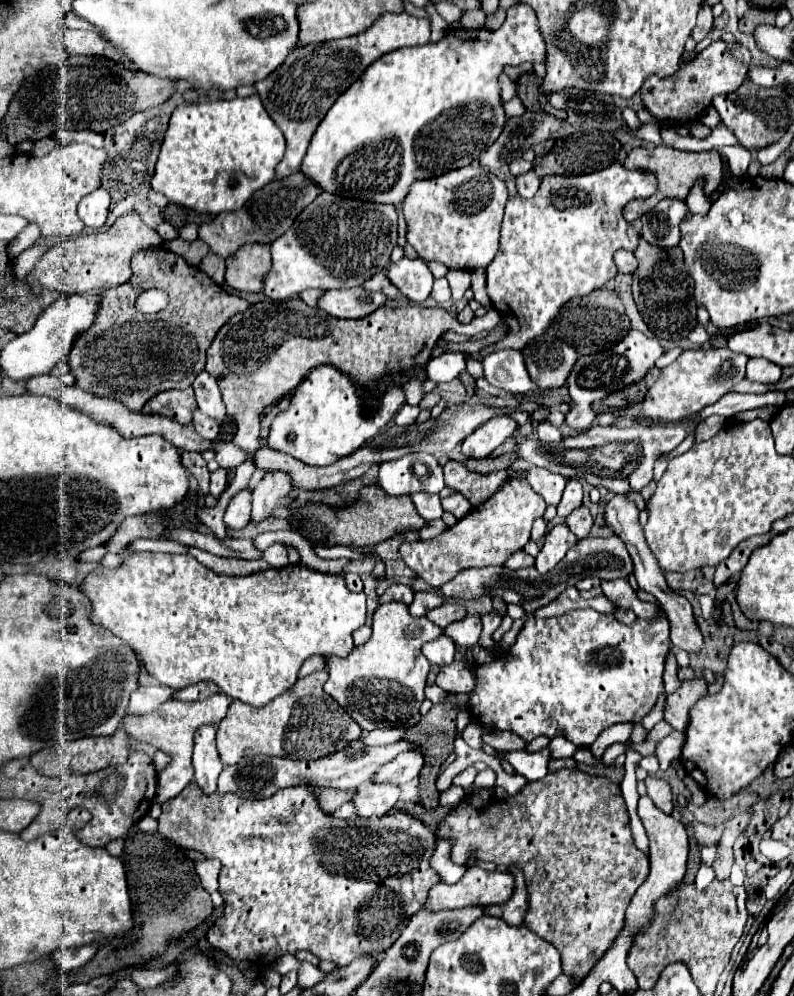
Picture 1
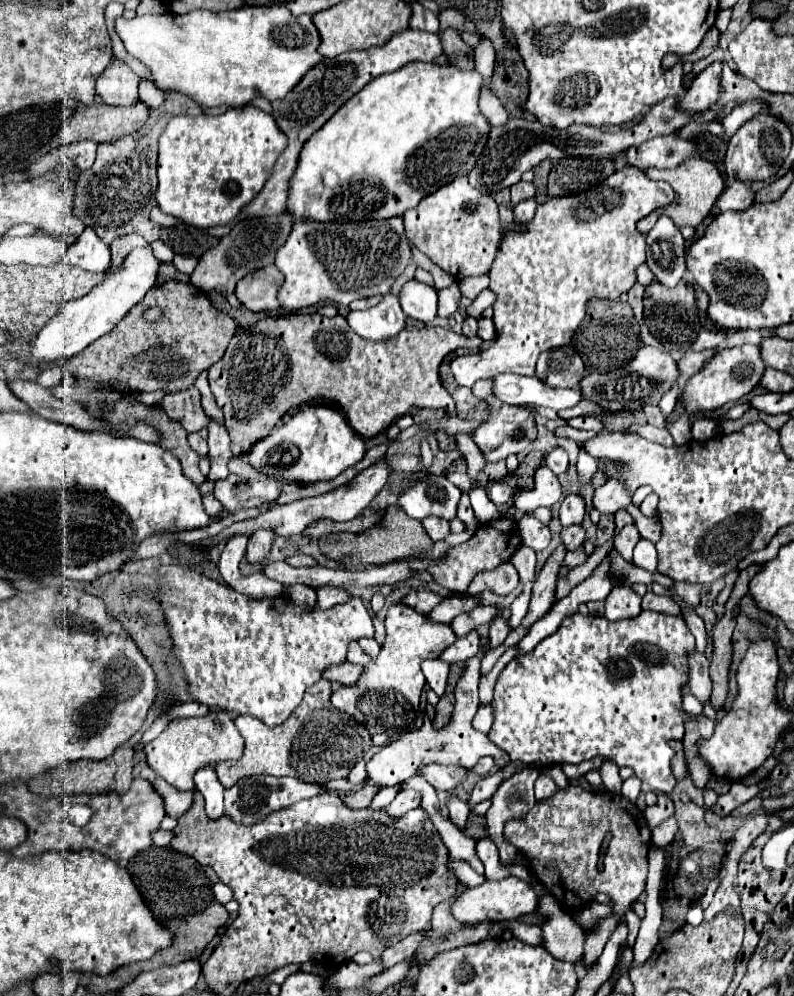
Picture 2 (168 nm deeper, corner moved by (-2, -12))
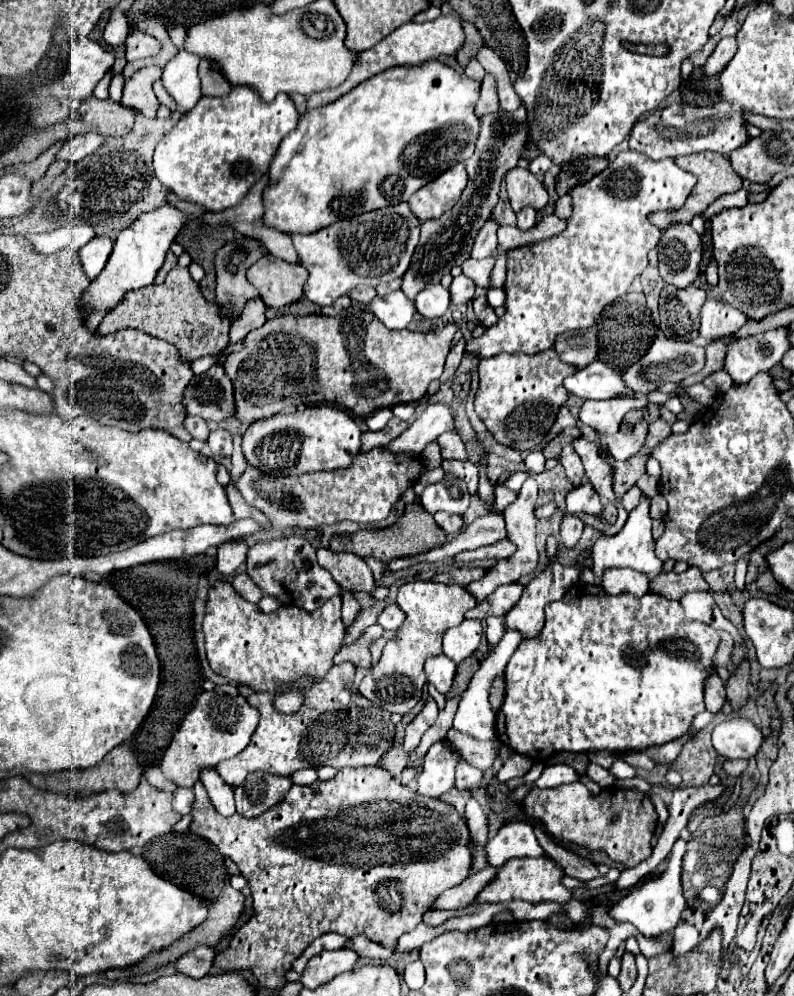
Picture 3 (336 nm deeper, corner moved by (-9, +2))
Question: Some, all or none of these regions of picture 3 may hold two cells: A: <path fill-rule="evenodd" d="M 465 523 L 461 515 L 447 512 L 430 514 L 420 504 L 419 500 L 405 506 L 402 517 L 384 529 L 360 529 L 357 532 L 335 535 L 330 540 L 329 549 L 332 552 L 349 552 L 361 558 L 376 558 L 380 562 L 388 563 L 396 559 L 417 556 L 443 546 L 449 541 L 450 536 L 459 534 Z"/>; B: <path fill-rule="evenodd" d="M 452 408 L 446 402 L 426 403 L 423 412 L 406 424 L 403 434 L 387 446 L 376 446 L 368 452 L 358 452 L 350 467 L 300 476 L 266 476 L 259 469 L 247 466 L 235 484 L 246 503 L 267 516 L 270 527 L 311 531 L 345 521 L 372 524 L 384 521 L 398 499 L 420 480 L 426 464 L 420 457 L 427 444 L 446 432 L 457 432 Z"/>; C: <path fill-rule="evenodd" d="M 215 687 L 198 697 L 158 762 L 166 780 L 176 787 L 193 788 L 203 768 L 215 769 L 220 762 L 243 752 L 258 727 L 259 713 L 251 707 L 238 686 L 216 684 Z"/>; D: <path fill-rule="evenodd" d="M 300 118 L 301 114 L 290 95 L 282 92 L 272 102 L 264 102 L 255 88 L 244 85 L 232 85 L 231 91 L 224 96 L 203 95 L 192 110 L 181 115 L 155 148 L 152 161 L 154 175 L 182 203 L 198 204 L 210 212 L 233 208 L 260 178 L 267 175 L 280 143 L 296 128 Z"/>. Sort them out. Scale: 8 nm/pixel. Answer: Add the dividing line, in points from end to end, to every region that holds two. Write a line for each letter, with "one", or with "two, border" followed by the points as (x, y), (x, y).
A: two, border (433, 515), (433, 520), (449, 536)
B: two, border (385, 446), (388, 450), (394, 452), (418, 455)
C: one
D: one

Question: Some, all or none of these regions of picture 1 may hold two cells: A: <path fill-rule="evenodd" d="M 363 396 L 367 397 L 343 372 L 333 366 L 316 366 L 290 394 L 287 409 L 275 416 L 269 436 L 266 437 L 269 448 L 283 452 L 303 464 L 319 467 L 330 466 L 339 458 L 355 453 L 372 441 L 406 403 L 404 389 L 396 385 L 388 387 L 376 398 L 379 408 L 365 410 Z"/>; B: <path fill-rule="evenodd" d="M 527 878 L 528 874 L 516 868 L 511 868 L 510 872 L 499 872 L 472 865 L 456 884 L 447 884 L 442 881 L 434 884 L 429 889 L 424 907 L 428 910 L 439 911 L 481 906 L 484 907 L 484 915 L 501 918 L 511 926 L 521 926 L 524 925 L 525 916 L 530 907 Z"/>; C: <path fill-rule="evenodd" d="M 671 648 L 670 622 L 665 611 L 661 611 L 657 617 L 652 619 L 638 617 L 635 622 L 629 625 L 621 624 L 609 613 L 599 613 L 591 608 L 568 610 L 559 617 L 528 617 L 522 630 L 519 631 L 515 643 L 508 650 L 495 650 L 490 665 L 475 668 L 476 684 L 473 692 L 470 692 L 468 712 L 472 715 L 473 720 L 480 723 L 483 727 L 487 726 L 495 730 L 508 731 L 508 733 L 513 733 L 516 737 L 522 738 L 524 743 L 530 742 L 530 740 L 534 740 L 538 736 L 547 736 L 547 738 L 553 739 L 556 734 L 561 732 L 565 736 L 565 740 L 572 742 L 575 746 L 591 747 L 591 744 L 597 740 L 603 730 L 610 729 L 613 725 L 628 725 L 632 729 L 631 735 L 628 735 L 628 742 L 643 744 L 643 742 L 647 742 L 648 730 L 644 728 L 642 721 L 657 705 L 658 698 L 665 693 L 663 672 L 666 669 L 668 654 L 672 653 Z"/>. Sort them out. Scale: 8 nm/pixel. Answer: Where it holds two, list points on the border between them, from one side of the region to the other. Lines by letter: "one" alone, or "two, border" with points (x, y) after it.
A: one
B: two, border (511, 870), (514, 889), (509, 900), (502, 904), (489, 904), (484, 907)
C: one

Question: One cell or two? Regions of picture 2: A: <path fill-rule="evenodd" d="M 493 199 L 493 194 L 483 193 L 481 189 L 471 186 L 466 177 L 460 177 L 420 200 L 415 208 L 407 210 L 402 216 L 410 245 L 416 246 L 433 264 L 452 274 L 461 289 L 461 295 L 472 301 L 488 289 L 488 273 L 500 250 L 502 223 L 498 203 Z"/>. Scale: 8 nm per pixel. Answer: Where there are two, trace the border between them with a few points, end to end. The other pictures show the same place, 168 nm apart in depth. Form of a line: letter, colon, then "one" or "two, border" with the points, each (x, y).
A: two, border (487, 275), (473, 275), (457, 281)

